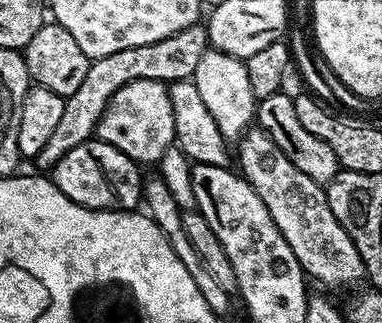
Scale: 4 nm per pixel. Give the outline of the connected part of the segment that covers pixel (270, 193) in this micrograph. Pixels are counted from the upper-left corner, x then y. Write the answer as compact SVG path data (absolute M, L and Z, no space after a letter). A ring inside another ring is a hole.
M249 127L239 138L240 166L239 172L248 181L266 203L266 211L270 211L270 219L282 231L282 239L290 243L290 251L304 268L305 274L332 289L344 289L347 285L356 285L365 280L362 255L358 255L358 247L350 239L346 227L334 219L334 211L330 211L328 194L325 186L314 183L310 175L302 175L282 151L278 151L278 143L266 135L259 127Z

